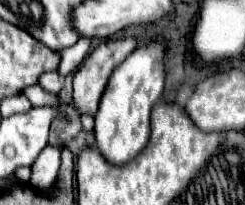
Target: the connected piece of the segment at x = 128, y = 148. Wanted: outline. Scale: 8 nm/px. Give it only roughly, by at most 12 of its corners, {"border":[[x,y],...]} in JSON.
{"border":[[139,46],[113,70],[95,114],[101,156],[131,162],[149,140],[165,48]]}

